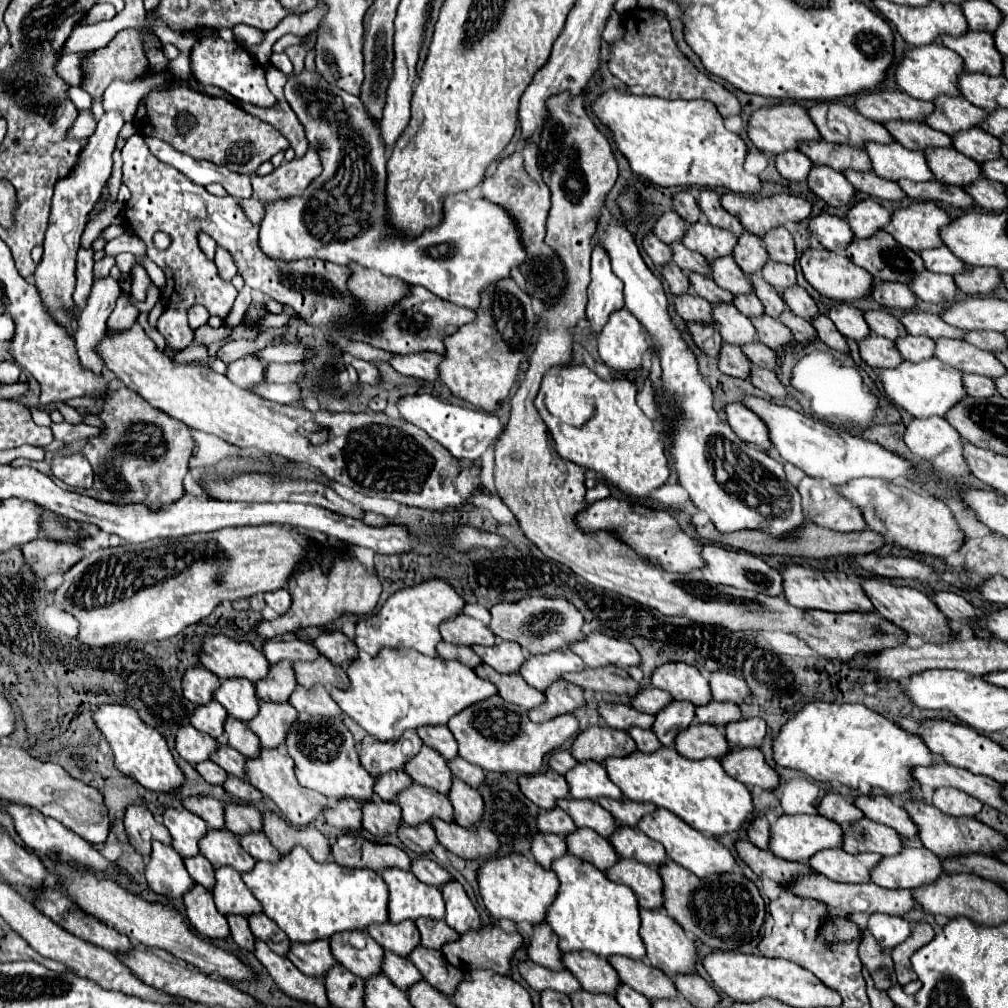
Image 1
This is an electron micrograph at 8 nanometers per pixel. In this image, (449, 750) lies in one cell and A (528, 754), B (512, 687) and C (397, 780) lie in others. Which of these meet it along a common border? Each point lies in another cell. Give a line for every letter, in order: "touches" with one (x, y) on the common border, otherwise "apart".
A: touches (454, 738)
B: apart
C: apart

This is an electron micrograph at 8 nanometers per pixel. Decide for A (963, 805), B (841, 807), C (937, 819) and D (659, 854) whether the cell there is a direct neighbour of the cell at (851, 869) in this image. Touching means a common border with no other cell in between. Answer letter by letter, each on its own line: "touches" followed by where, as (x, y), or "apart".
A: apart
B: apart
C: apart
D: apart

